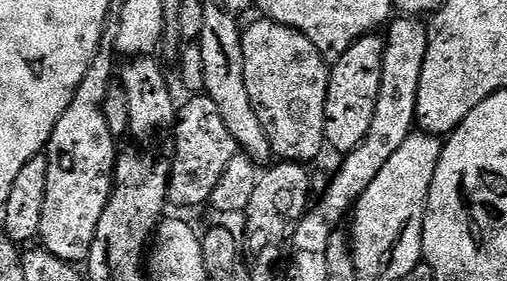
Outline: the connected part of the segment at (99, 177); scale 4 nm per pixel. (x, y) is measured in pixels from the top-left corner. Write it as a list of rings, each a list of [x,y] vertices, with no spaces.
[[[109,19],[104,25],[102,39],[98,43],[98,51],[94,51],[94,59],[90,63],[86,75],[82,75],[82,83],[78,83],[78,91],[74,91],[74,99],[70,99],[70,107],[66,107],[62,119],[58,119],[46,150],[48,158],[46,203],[42,203],[42,227],[39,240],[48,252],[69,263],[87,262],[88,252],[94,243],[94,231],[98,231],[98,219],[102,219],[102,211],[106,211],[106,203],[112,194],[116,176],[118,141],[117,138],[110,135],[110,127],[106,127],[104,104],[106,103],[106,91],[110,91],[110,87],[114,84],[114,74],[118,69],[117,35],[118,23],[115,19]]]

